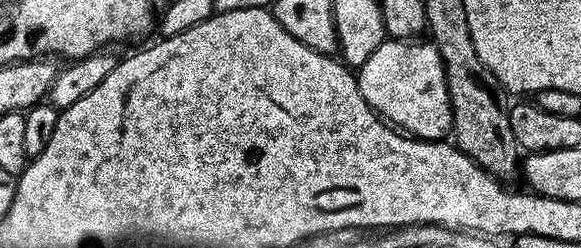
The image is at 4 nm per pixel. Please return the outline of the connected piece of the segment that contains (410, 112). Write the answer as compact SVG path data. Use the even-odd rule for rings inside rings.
M386 40L355 74L359 92L374 114L406 135L441 140L453 129L452 104L443 60L432 41Z

